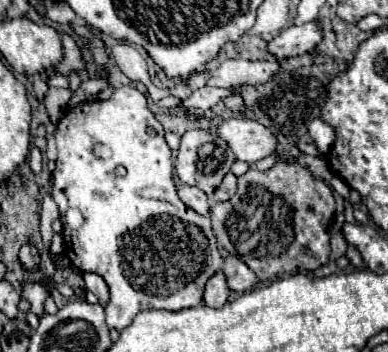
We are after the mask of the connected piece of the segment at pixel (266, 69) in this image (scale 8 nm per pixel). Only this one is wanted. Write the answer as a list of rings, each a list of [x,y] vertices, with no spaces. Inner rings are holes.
[[[228,59],[216,71],[206,71],[194,74],[187,80],[187,88],[194,91],[204,85],[214,87],[240,87],[244,83],[258,85],[268,81],[278,71],[276,61],[242,61],[242,59]]]

